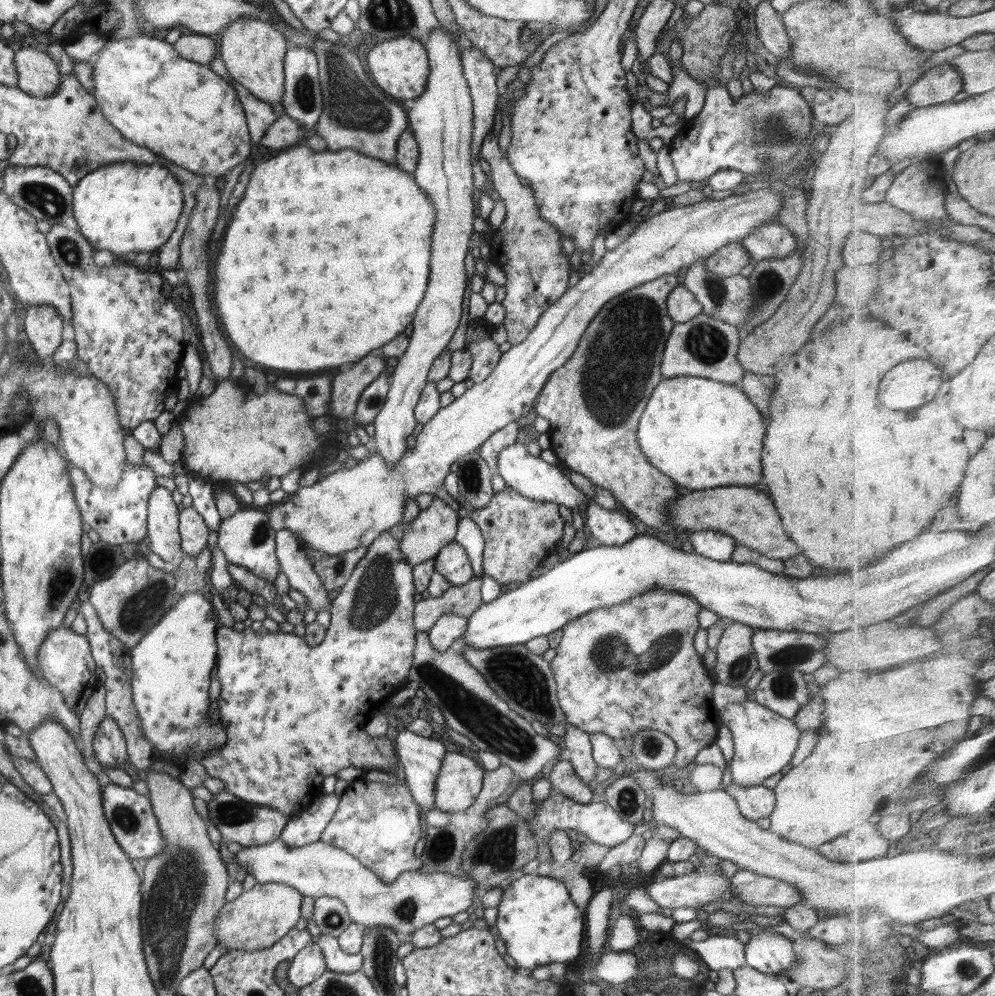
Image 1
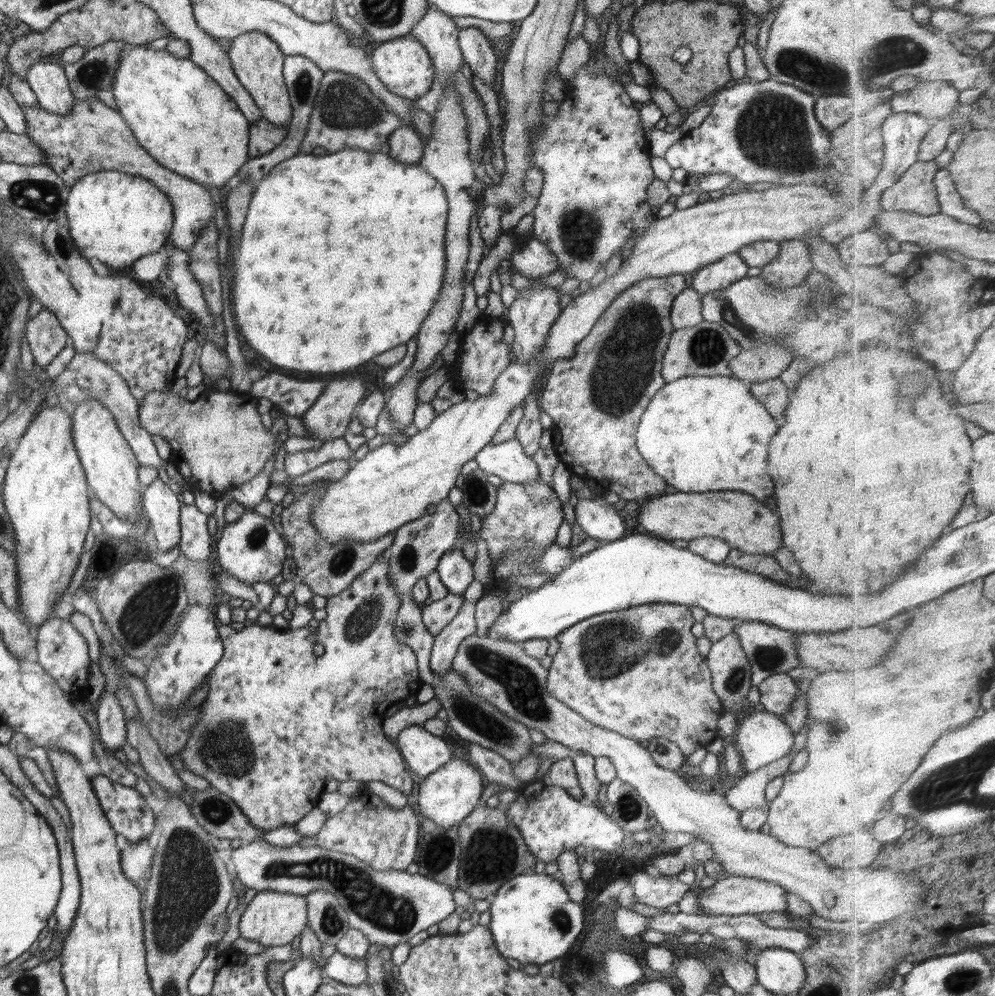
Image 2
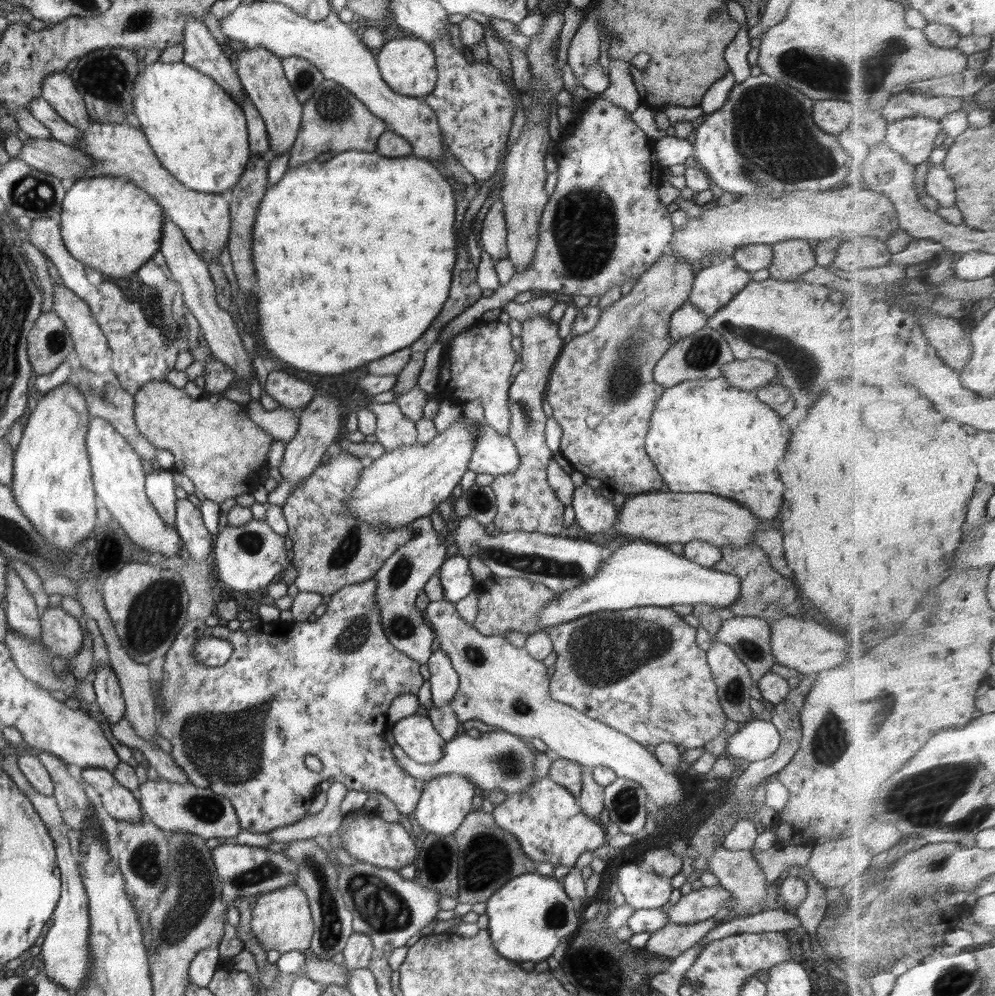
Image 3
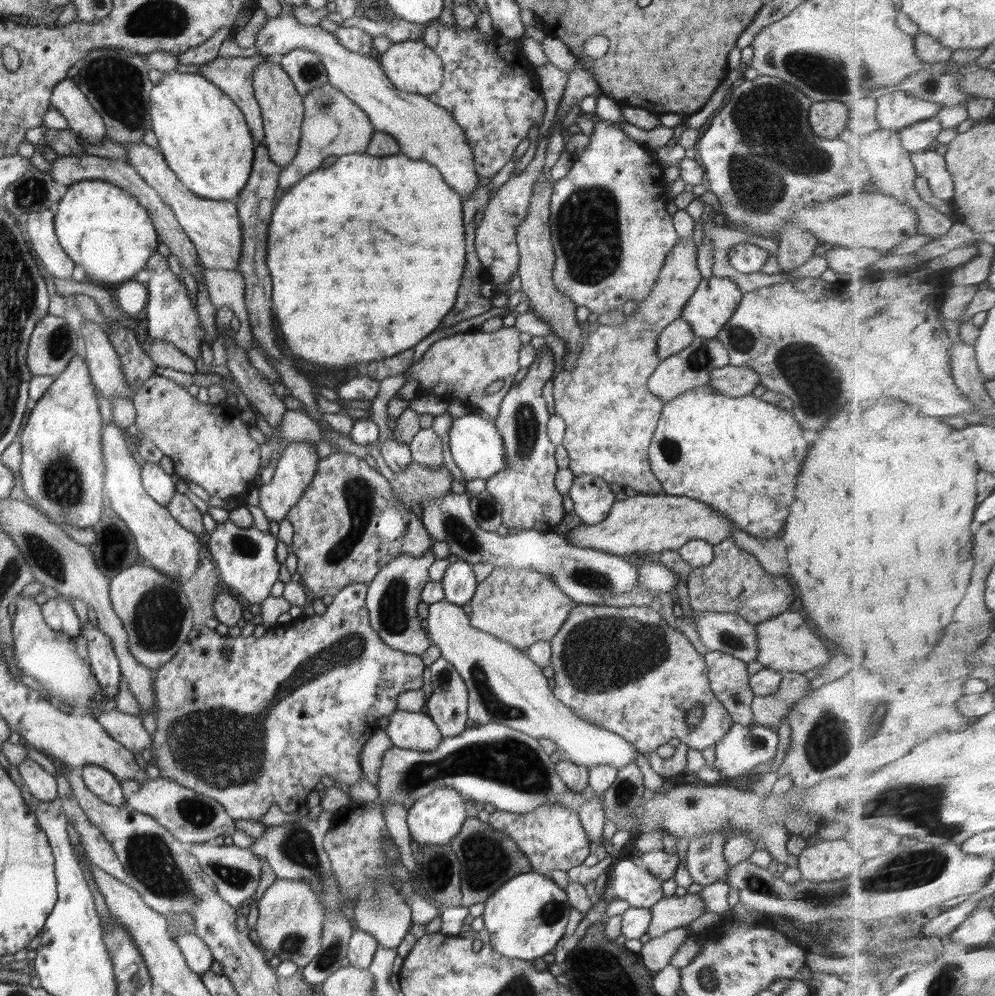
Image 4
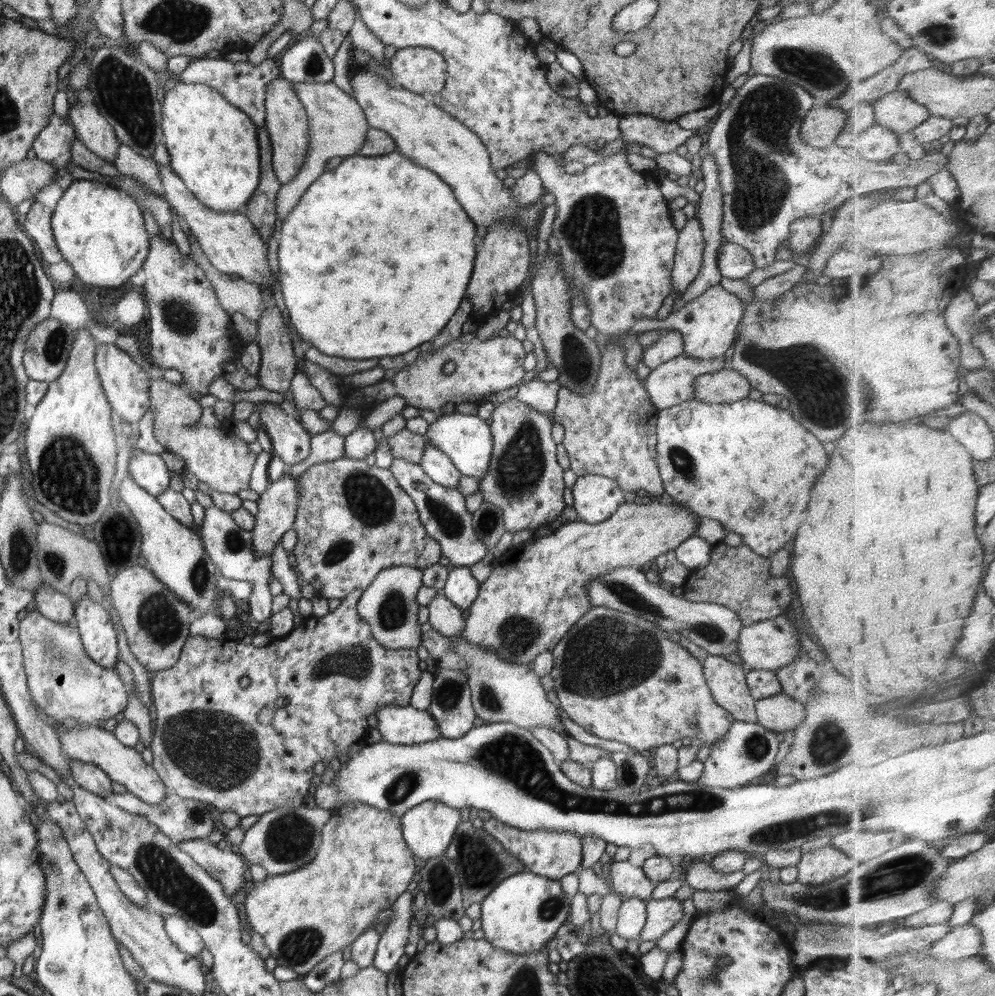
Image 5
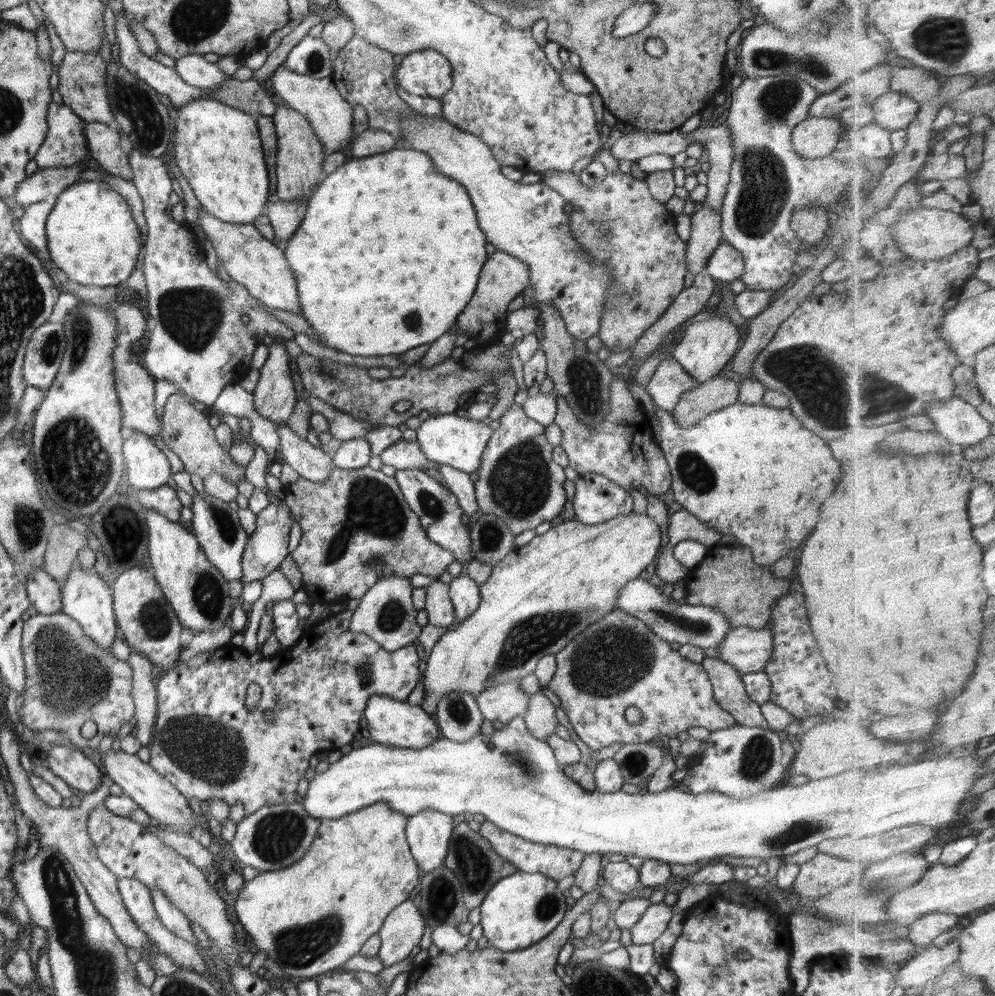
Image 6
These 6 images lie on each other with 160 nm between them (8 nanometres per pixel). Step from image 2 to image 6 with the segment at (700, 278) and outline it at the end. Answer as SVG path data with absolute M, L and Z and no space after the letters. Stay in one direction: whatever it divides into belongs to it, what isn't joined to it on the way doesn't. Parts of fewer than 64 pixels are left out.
M714 306L711 309L705 308L704 311L712 311L714 314L706 321L696 321L687 326L678 343L672 346L672 356L678 361L678 364L696 380L699 384L710 380L713 376L717 376L720 370L730 362L734 353L738 350L738 342L741 336L730 321L730 317L716 309Z

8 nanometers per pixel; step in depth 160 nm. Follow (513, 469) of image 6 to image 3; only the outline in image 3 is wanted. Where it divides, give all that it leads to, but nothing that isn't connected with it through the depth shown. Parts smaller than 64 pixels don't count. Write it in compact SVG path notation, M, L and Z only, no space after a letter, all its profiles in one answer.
M536 315L522 322L521 356L523 367L509 386L508 404L511 410L511 423L507 435L515 444L520 455L520 466L510 474L498 475L491 484L497 502L497 515L493 523L501 533L522 531L526 533L564 534L564 508L547 481L548 463L553 452L545 441L547 416L542 403L547 392L549 376L565 340L558 334L558 322L553 322L546 315Z

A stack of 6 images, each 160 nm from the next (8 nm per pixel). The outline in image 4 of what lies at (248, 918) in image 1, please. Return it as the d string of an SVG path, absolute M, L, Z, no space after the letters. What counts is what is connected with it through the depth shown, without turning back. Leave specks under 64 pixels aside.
M278 879L266 889L263 896L257 899L259 917L257 919L255 933L259 936L257 942L261 948L271 950L281 962L289 960L298 967L305 967L319 953L321 948L321 936L324 926L325 912L321 898L313 893L311 884L307 880L295 881L290 879Z

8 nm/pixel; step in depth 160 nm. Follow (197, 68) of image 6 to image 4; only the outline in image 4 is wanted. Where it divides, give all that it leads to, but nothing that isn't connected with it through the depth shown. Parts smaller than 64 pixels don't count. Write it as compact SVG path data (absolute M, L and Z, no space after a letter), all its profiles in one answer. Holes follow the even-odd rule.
M355 14L350 18L344 19L342 26L357 26L371 35L372 38L384 34L393 43L400 43L408 39L419 41L426 29L426 23L406 22L404 19L397 19L395 22L387 22L384 19L377 22L365 16L360 18ZM258 54L251 58L216 58L200 68L200 75L218 86L238 106L245 116L248 130L256 144L264 144L261 108L254 96L252 75L254 69L268 56Z

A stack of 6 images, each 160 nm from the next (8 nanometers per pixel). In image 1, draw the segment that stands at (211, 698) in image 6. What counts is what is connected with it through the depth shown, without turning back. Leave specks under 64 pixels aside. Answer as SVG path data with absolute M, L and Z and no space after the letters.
M389 530L380 534L380 537L376 538L374 543L367 548L366 555L358 562L358 565L352 571L352 575L350 575L344 587L341 587L339 590L338 596L332 601L332 608L330 608L332 621L326 629L325 639L316 647L310 647L304 644L302 638L294 633L283 633L282 631L271 632L263 626L258 631L246 628L238 632L232 627L223 625L217 629L215 636L218 667L218 674L216 676L218 677L218 681L220 681L220 685L222 685L217 717L225 728L227 739L224 746L208 751L200 762L210 777L219 778L224 781L225 790L229 793L250 804L275 808L286 817L288 815L298 815L306 811L311 803L323 792L322 780L326 776L335 775L342 768L353 766L354 768L360 768L364 773L371 770L395 773L397 768L396 762L398 758L395 755L395 749L390 739L385 737L370 737L364 731L366 722L378 712L381 703L385 702L392 692L400 691L400 687L406 683L408 673L410 673L411 666L413 665L415 634L417 633L412 622L413 611L415 610L415 604L418 599L418 593L414 587L413 567L409 563L406 563L406 558L404 558L404 554L400 551L400 543L393 538Z

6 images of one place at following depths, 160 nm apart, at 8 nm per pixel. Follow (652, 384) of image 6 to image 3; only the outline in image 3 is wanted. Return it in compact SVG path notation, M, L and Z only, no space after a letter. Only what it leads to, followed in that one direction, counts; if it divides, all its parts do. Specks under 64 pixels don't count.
M706 326L692 336L673 343L666 354L656 363L653 370L653 379L656 384L666 389L688 380L720 378L723 376L720 366L734 360L734 353L726 340L720 335L720 332Z

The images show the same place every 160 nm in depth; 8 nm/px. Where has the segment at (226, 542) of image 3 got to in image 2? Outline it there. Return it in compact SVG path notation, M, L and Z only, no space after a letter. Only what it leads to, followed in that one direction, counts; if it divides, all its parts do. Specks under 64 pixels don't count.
M246 511L234 522L225 523L222 538L216 544L218 562L228 575L246 585L257 582L272 583L282 573L286 560L286 542L274 528L271 519L264 518L256 511Z

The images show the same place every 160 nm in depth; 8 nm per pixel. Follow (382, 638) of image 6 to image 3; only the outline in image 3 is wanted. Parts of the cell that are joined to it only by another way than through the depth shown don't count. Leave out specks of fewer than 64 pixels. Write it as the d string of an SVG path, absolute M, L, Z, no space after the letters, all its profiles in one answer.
M430 517L416 518L410 523L410 529L412 534L412 540L406 543L406 545L396 550L396 553L392 554L386 563L377 571L376 583L376 605L380 609L380 623L382 623L382 630L386 634L386 638L393 644L400 652L407 654L410 658L416 660L420 664L424 664L430 658L432 652L432 640L435 637L433 629L425 622L424 612L420 611L416 607L416 598L420 591L424 589L426 582L439 572L440 566L444 565L446 561L446 553L448 544L451 540L451 534L448 537L448 542L442 544L439 540L439 534L432 527L432 521Z

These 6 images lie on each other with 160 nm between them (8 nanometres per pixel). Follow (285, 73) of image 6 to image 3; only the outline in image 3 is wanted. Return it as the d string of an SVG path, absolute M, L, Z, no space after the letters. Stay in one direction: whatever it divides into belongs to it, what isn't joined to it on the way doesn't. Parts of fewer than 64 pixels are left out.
M323 82L316 88L314 96L303 105L302 122L295 143L289 150L289 168L296 168L305 162L314 160L320 154L329 152L332 155L340 154L348 150L362 150L374 153L378 138L387 130L386 123L380 121L348 90L338 83Z

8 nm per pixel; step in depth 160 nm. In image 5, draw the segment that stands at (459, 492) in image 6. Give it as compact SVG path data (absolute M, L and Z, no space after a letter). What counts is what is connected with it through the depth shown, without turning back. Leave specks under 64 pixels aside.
M427 440L419 465L436 484L446 488L458 488L461 472L454 466L452 459L447 454L441 452Z

